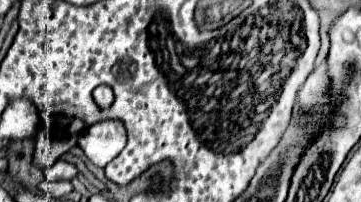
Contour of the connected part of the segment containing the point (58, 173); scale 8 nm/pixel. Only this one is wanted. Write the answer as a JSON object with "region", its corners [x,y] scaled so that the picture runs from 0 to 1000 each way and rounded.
{"region":[[[158,797],[147,827],[125,847],[125,876],[136,896],[169,896],[169,886],[202,886],[213,876],[213,827],[186,807],[186,797]]]}

